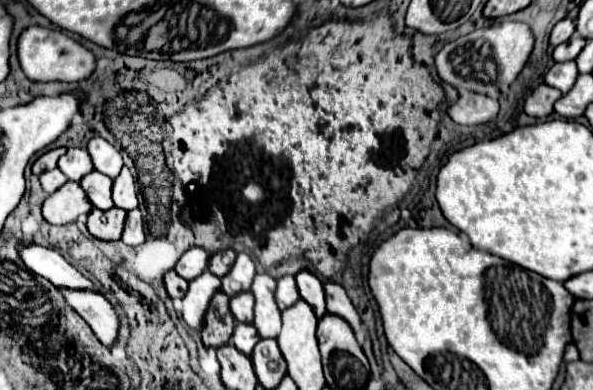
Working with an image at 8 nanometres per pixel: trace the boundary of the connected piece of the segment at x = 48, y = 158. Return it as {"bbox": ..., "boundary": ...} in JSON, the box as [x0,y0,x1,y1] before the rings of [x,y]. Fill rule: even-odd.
{"bbox":[32,148,66,176],"boundary":[[[54,148],[54,150],[44,152],[44,154],[34,162],[32,172],[38,176],[38,174],[42,174],[42,172],[46,172],[46,170],[56,168],[56,162],[58,162],[58,158],[60,158],[64,152],[66,152],[66,148]]]}

